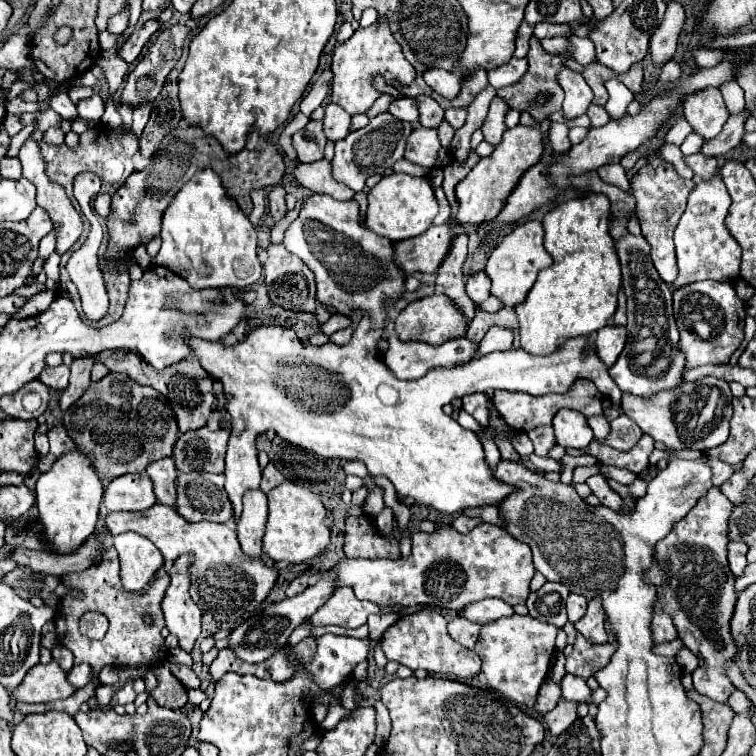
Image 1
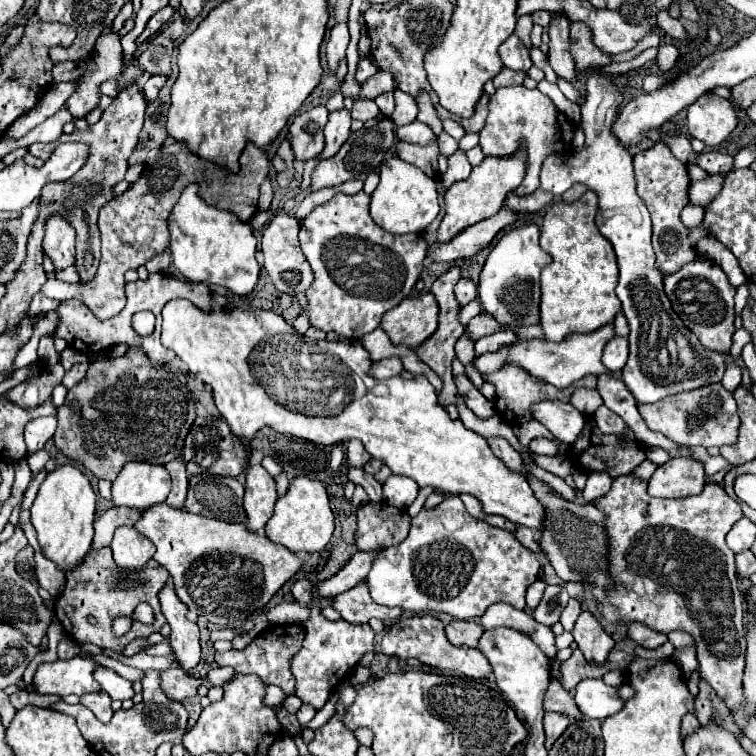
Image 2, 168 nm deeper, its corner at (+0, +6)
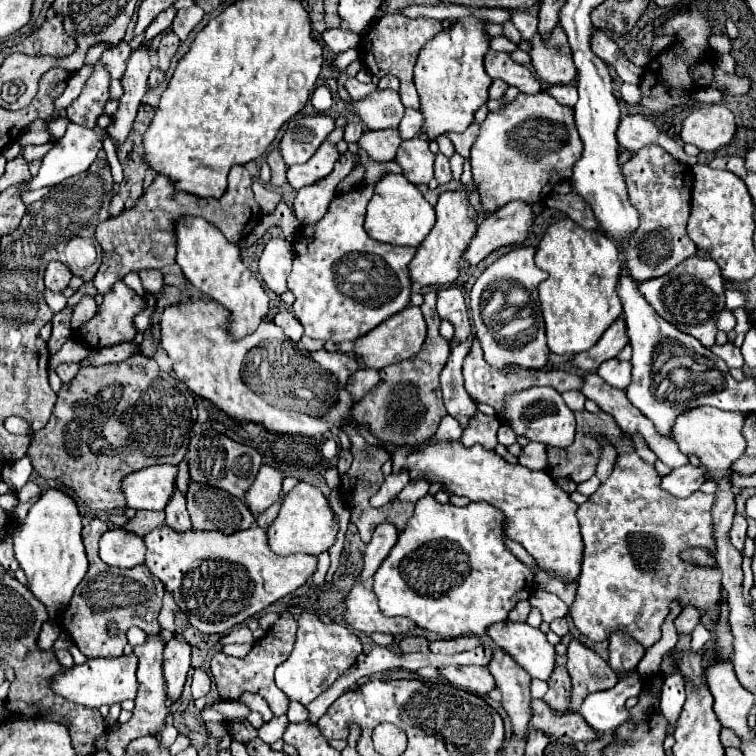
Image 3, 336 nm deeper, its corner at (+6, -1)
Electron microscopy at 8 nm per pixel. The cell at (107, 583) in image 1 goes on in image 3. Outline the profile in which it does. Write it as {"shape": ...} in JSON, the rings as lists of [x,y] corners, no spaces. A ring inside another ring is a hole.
{"shape":[[[94,518],[90,522],[90,528],[84,536],[86,556],[90,562],[90,568],[82,582],[78,584],[70,604],[64,608],[64,612],[58,616],[58,626],[68,632],[70,640],[80,648],[80,652],[86,658],[110,658],[120,656],[126,646],[126,632],[130,626],[142,628],[146,634],[158,634],[158,612],[162,608],[162,594],[164,584],[150,574],[150,570],[140,564],[130,570],[106,566],[106,562],[98,556],[98,540],[108,530],[108,522],[102,518]],[[118,620],[118,632],[108,632],[108,622]]]}

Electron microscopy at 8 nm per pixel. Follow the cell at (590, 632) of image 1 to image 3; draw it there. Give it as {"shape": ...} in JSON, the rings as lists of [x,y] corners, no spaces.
{"shape":[[[570,640],[568,644],[566,668],[572,680],[572,696],[564,712],[578,712],[578,706],[582,704],[582,698],[586,698],[586,694],[608,690],[618,682],[608,662],[576,640]]]}

